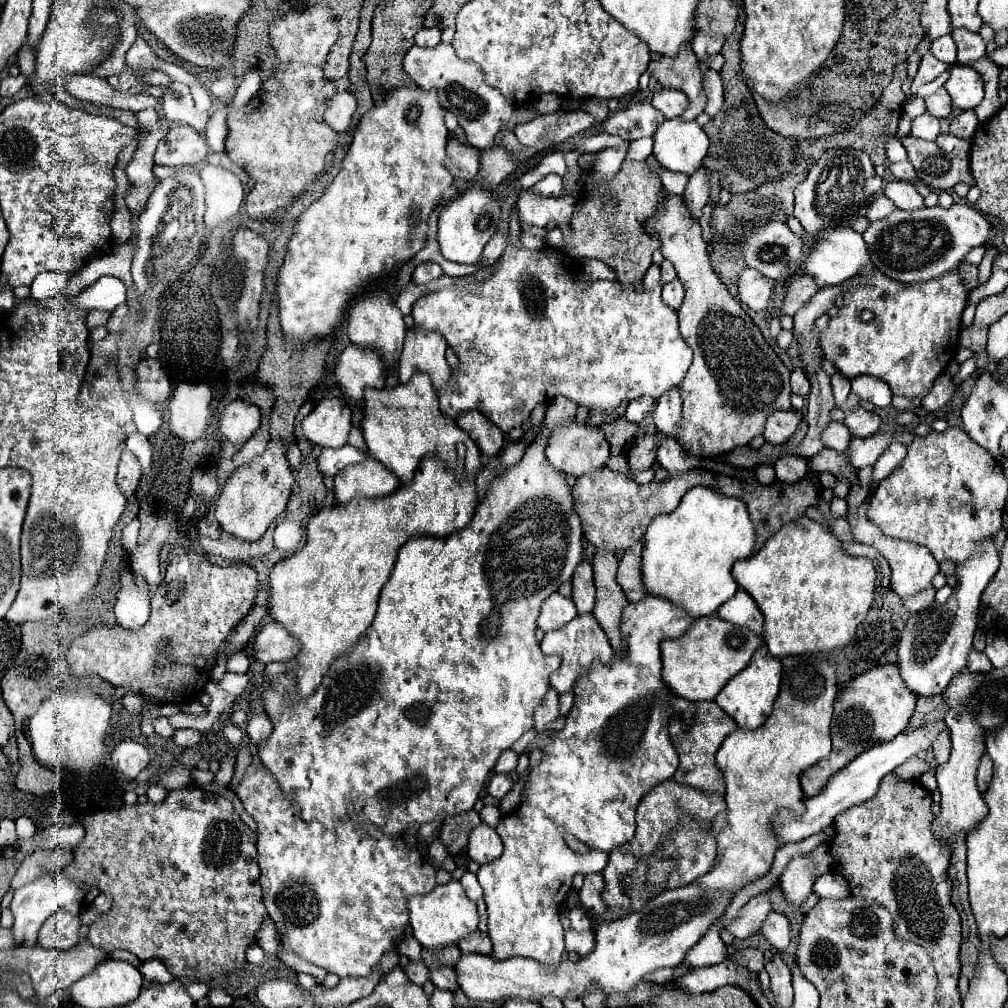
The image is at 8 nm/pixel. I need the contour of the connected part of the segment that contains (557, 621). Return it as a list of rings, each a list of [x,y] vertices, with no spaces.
[[[559,592],[551,594],[543,606],[541,606],[541,614],[539,614],[539,620],[537,620],[537,626],[545,632],[549,630],[557,630],[561,626],[565,626],[569,620],[573,620],[577,616],[577,610],[575,610],[575,604],[571,598],[565,598],[561,596]]]

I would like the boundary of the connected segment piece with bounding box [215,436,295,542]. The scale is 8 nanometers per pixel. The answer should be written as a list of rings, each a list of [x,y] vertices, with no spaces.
[[[275,436],[273,442],[265,448],[265,452],[253,460],[253,464],[239,468],[223,484],[221,496],[215,506],[215,518],[221,526],[221,530],[239,540],[247,540],[247,542],[259,540],[265,534],[265,530],[269,528],[269,524],[285,510],[293,484],[295,484],[295,478],[287,464],[285,448],[281,442],[277,442],[277,436]]]

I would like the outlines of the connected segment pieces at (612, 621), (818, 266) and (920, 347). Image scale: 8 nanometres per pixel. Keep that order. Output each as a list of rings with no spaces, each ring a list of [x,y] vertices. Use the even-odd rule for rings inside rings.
[[[597,552],[593,558],[593,574],[597,586],[597,602],[593,616],[605,630],[615,654],[621,654],[623,644],[621,644],[619,624],[621,624],[623,608],[629,600],[617,584],[617,566],[619,566],[619,558],[613,552]]]
[[[843,226],[843,228],[827,230],[823,234],[823,238],[815,244],[811,254],[803,260],[803,274],[819,278],[821,288],[825,288],[825,286],[841,284],[841,282],[853,278],[857,274],[857,270],[867,266],[869,262],[871,262],[869,260],[869,248],[867,248],[863,236],[859,232],[855,232],[853,228]]]
[[[869,264],[861,270],[861,276],[863,282],[843,294],[843,308],[835,318],[831,318],[827,330],[823,332],[821,344],[825,348],[825,358],[833,362],[845,378],[869,374],[887,382],[893,396],[925,396],[931,390],[935,378],[943,374],[949,360],[955,356],[957,336],[961,330],[961,312],[967,302],[967,290],[961,282],[959,272],[953,270],[937,280],[927,280],[921,284],[897,284],[897,280],[889,280]],[[865,308],[873,312],[873,322],[863,322],[859,318],[859,312]]]

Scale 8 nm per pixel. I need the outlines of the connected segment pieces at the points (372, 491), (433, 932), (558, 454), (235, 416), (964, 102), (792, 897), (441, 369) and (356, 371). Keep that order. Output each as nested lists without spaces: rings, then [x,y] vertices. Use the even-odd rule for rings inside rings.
[[[365,458],[361,464],[343,468],[335,476],[335,498],[341,504],[353,498],[381,498],[399,488],[399,478],[379,460]]]
[[[451,880],[449,884],[435,886],[429,894],[409,898],[409,924],[413,928],[415,938],[425,948],[443,948],[449,944],[457,944],[461,938],[475,932],[479,924],[479,916],[475,902],[471,902],[465,896],[461,882]]]
[[[571,422],[563,428],[557,428],[557,432],[549,440],[549,446],[547,446],[545,454],[547,454],[547,460],[549,460],[551,466],[579,478],[579,476],[593,474],[593,472],[597,472],[597,468],[603,468],[607,464],[607,460],[609,460],[609,442],[605,440],[605,436],[599,428],[579,426],[577,422]]]
[[[233,400],[221,416],[221,434],[237,448],[243,446],[261,426],[261,410],[245,400]]]
[[[951,66],[951,76],[943,84],[951,96],[953,108],[973,110],[983,100],[983,78],[971,66]]]
[[[801,854],[787,864],[781,876],[781,890],[787,898],[787,904],[791,906],[787,912],[791,924],[803,922],[803,914],[797,910],[807,900],[807,896],[813,892],[813,882],[817,876],[819,874],[815,872],[815,862],[811,860],[809,854]]]
[[[411,328],[405,338],[405,346],[399,358],[399,380],[409,382],[415,372],[425,372],[435,390],[447,386],[451,378],[451,368],[445,360],[447,342],[441,334],[421,328]]]
[[[349,344],[337,356],[333,376],[355,404],[363,400],[365,388],[381,390],[385,386],[385,366],[379,354],[369,348],[357,348],[355,344]]]

